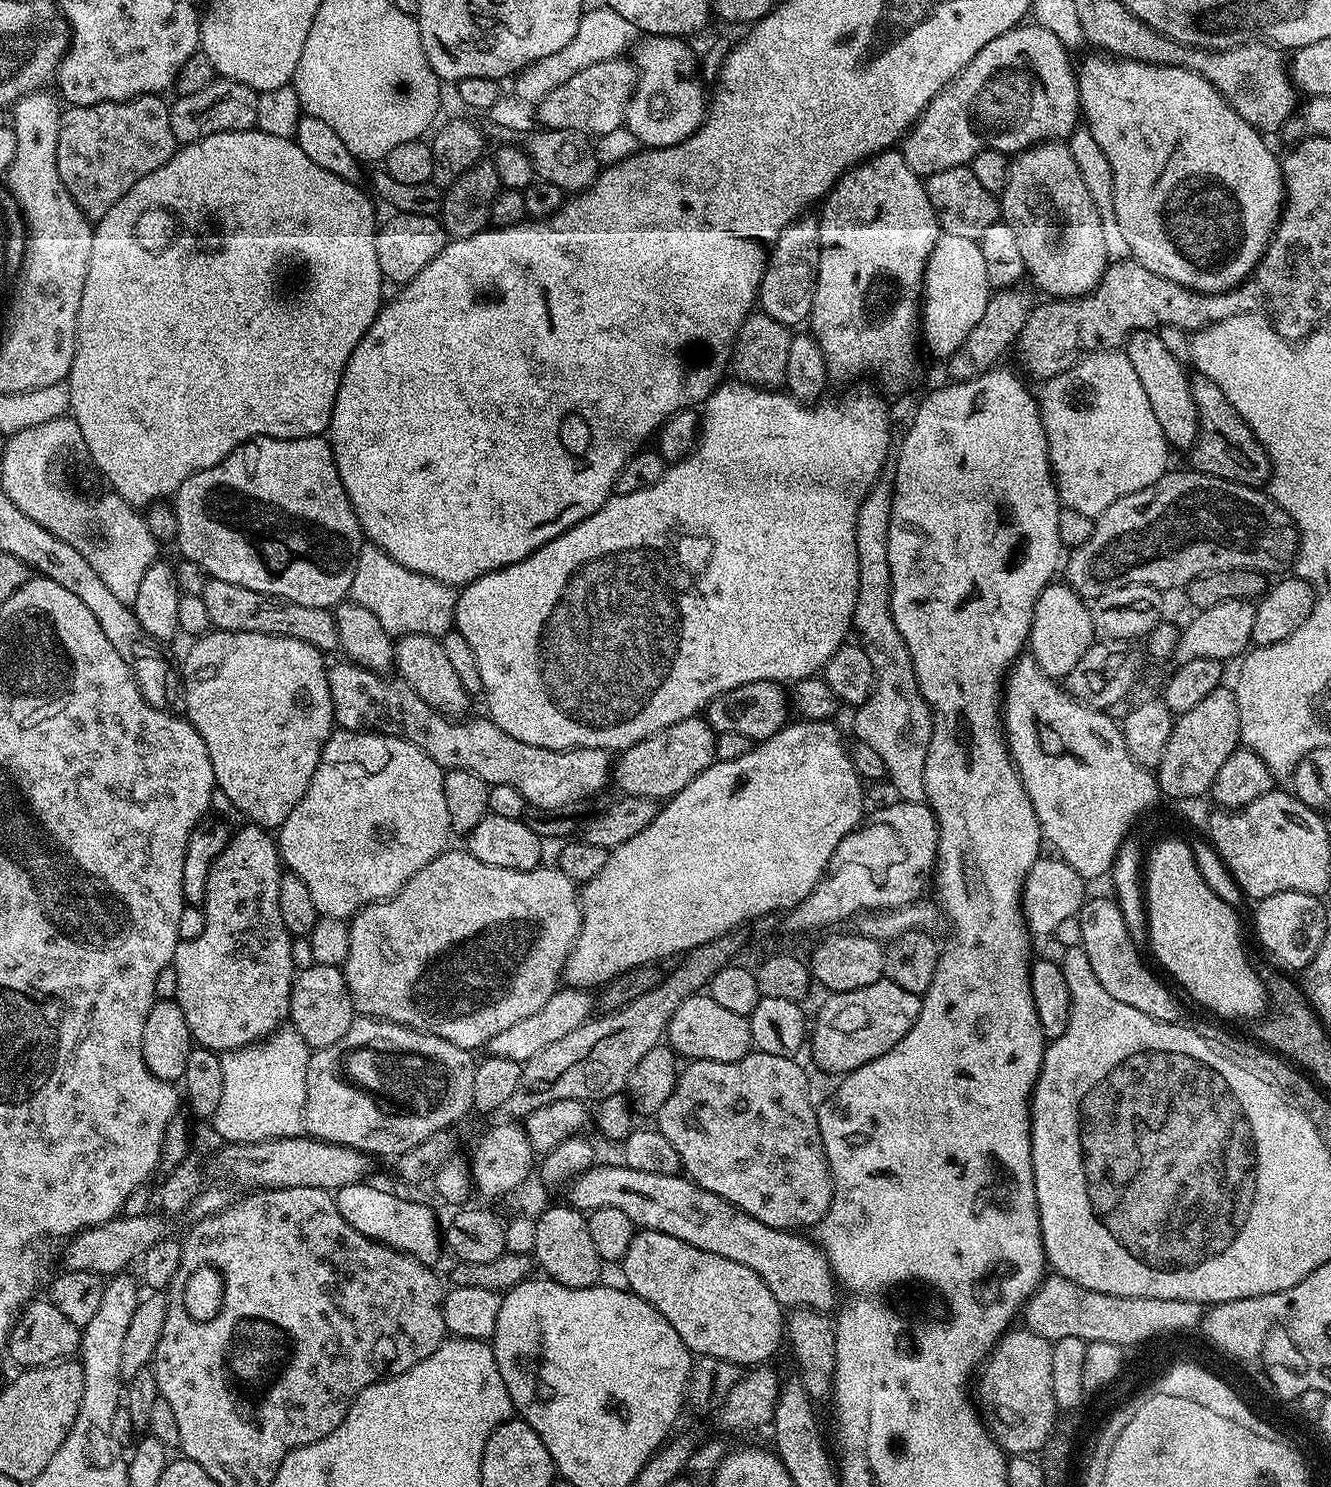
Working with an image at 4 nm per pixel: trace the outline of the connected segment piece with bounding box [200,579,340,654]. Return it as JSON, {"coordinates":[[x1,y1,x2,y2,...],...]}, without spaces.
{"coordinates":[[209,579,208,584,202,590,200,595,202,602,206,602,206,610,210,614,210,622,213,629,221,632,249,632,250,634,270,634,271,636,289,636,290,638,298,638,302,642,310,642,310,646,320,649,321,652,328,654,331,653,331,648,335,649,340,643,338,638,338,626,336,625,336,617,329,609,315,608,314,606,302,606,298,602,290,602,284,600,281,596,271,596,270,594,262,594,258,590,246,590,246,586,234,586,234,582,222,582,221,580]]}

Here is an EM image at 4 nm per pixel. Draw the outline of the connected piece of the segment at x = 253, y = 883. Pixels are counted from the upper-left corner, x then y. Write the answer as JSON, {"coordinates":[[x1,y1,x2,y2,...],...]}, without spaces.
{"coordinates":[[259,826,247,827,233,831,220,857,212,861,213,873,232,872,232,884,236,887,232,916,209,915,206,930,202,930,198,938,181,940,171,962,178,974,175,1001,182,1014,186,1014,193,1041,217,1054,263,1041,289,1019,292,982,297,971,292,961,294,940,286,930,286,922,282,922,282,910,278,910,278,886,282,875,280,849,271,831]]}

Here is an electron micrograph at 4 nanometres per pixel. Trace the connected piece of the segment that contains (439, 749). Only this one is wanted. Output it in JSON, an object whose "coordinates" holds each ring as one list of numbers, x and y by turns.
{"coordinates":[[343,663,328,668,330,698,334,702,336,722,341,729,350,732,379,732,382,736,400,736,430,754,430,758,434,758,440,768,473,772,489,786,514,786,514,790,522,794,525,805,532,807,533,804,533,809,549,814,556,814,559,808,568,808,579,800,588,800,610,784,614,760,613,757,608,757,611,755,607,748,568,748,559,752,542,746,530,746,526,742,518,742,518,738,510,738,510,734,506,734,506,730,502,730,502,726,498,726,487,715,481,714,473,720,443,716,438,709,430,706,430,702,422,702,422,698,418,698,418,694,414,694,412,687,400,679,399,675,371,672,361,664]]}

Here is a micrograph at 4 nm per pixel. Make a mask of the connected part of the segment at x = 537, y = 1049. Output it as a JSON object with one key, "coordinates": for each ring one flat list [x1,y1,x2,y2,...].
{"coordinates":[[571,986,557,988,550,1002,542,1006,542,1010,534,1010,530,1018,522,1018,522,1022,514,1022,514,1026,494,1034,494,1038,490,1038,490,1042,486,1045,487,1055,494,1058,510,1058,523,1066,527,1060,534,1058,534,1054,542,1054,546,1046,558,1042,558,1038,566,1038,570,1030,578,1030,581,1024,593,1015,594,996,591,995,593,995,591,991,583,988]]}

